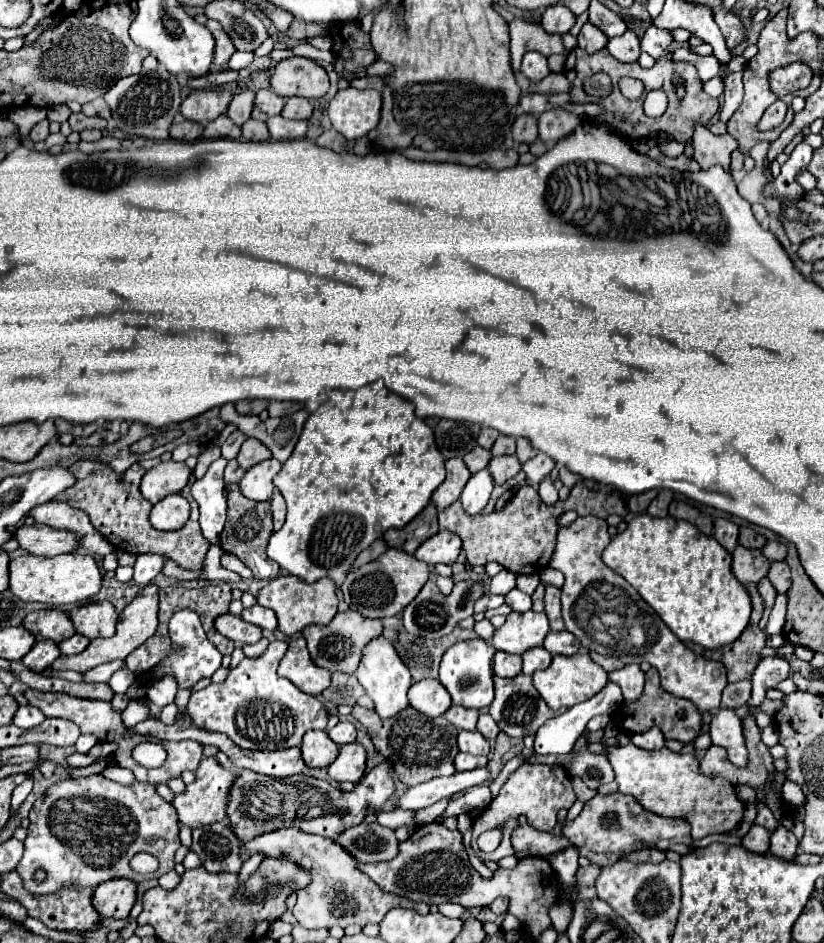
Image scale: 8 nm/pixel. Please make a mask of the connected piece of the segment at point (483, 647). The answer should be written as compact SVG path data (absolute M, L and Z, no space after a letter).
M480 638L466 640L450 646L440 662L440 682L446 686L446 690L452 696L452 702L464 708L482 710L488 708L494 700L494 686L492 686L492 658L496 648Z

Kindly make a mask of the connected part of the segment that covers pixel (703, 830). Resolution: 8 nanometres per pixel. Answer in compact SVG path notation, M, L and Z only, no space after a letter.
M630 742L626 746L606 746L606 756L608 756L608 760L610 760L610 764L616 772L618 792L634 796L646 810L650 810L658 816L688 818L691 825L692 840L700 840L700 838L704 838L708 834L714 834L714 832L728 832L742 820L744 804L736 798L734 786L724 778L706 778L706 776L702 776L700 768L698 768L698 758L692 756L692 754L676 754L668 748L646 752L646 750L642 750L642 748L638 748Z

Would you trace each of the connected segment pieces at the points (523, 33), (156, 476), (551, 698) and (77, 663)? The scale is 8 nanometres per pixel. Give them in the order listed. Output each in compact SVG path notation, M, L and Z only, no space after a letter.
M514 18L510 22L510 56L512 56L514 72L519 72L522 56L528 50L538 50L544 56L550 56L550 54L566 56L568 54L560 36L546 34L546 30L542 30L542 26L536 26L522 18Z
M174 460L160 462L158 466L154 466L144 474L140 492L150 504L156 504L170 494L180 492L188 484L188 478L190 478L190 470L186 464Z
M578 652L576 656L554 656L552 664L546 670L534 672L534 686L540 692L540 696L544 698L544 702L552 708L558 710L560 706L568 708L574 704L580 704L588 698L592 698L596 692L600 692L606 682L608 682L608 674L602 670L602 666L598 666L588 652Z
M148 586L140 592L140 596L136 596L122 612L116 624L116 634L112 638L94 638L88 648L76 656L60 656L58 662L54 662L50 668L54 672L60 670L76 670L76 672L84 672L84 670L92 670L98 664L104 662L112 662L116 658L126 658L132 650L136 650L140 644L144 644L158 626L158 588L156 586Z

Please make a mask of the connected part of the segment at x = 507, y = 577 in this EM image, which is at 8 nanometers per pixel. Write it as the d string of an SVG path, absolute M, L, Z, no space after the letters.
M502 570L498 572L492 582L490 582L490 592L492 594L508 594L508 590L512 590L516 586L516 574Z

